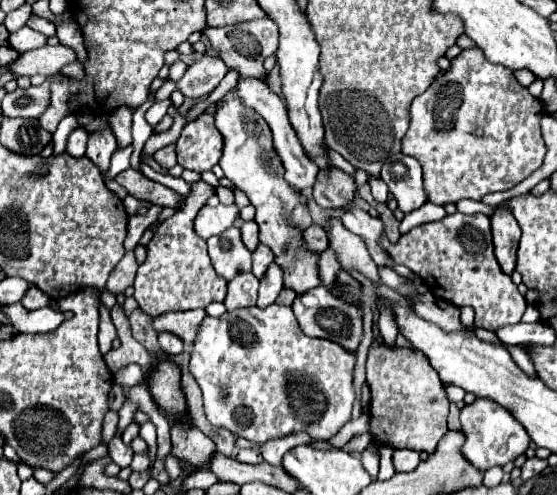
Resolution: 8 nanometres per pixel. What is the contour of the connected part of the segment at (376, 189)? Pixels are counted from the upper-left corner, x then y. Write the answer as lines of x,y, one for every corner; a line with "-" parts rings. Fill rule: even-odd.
369,175
367,183
369,183
369,187
371,187
371,195
375,197
375,201
385,203
385,201
387,201
387,193
389,193
387,187
385,187
385,183
383,183
379,177
373,177
373,175

